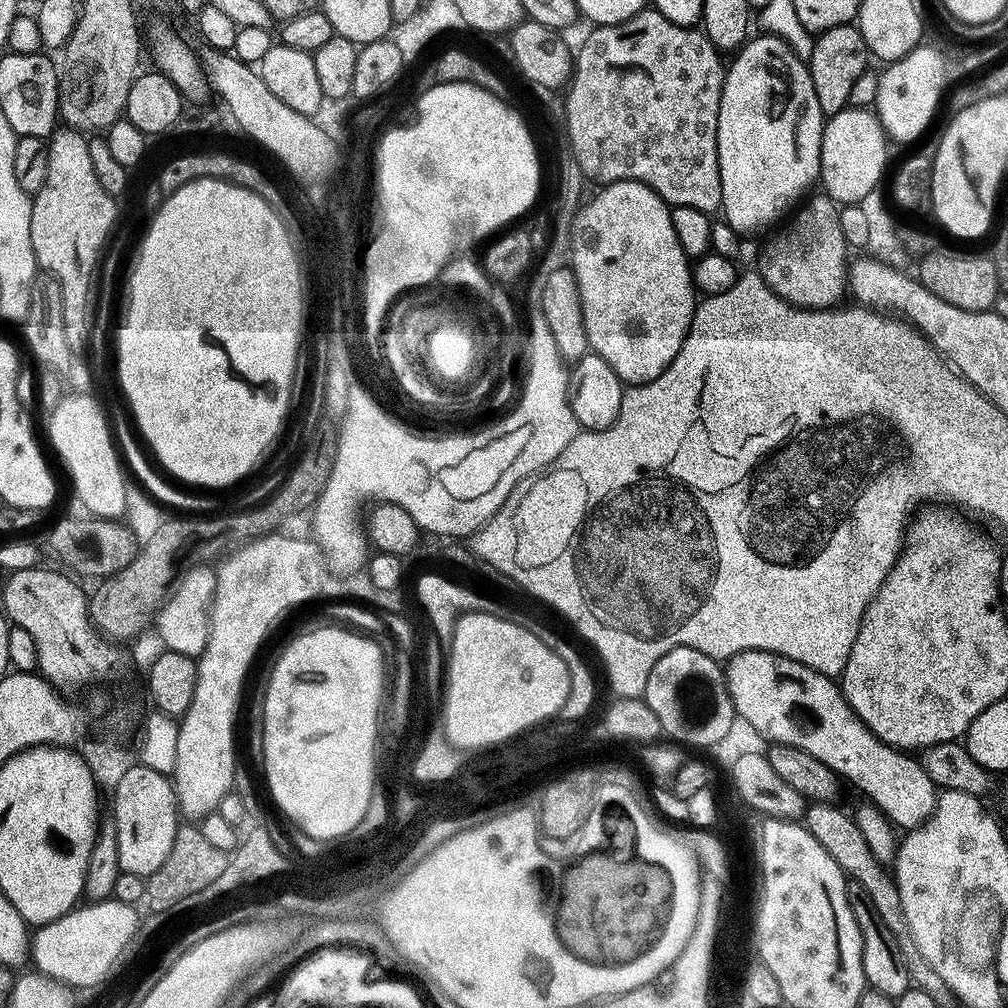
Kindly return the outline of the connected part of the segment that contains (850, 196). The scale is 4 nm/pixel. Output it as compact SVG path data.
M849 106L827 117L820 151L819 183L824 184L823 191L840 206L864 202L884 176L884 167L888 164L888 147L888 135L875 111Z

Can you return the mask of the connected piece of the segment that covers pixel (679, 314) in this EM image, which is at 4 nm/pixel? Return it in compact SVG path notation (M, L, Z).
M623 180L617 184L605 184L597 192L600 193L592 201L588 200L577 213L572 224L570 245L570 253L572 252L570 267L572 273L576 275L578 290L582 298L582 318L586 322L588 347L602 358L606 358L606 362L610 362L614 374L618 374L618 378L624 381L625 385L645 384L658 378L658 374L662 374L662 370L666 370L666 366L670 366L670 362L674 362L684 341L684 335L688 332L688 326L692 323L692 313L696 311L698 289L690 267L690 257L684 253L682 246L678 246L678 238L674 234L674 222L670 222L672 208L653 188L637 180Z

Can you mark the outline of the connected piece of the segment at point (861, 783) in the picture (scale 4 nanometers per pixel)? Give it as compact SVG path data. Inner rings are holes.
M758 650L740 652L727 661L726 677L735 715L741 721L744 719L758 735L765 736L765 741L794 746L818 758L818 762L836 773L841 781L849 780L864 795L862 797L875 804L897 829L911 830L928 821L930 814L936 809L938 789L923 769L921 761L915 755L892 748L878 739L854 714L854 710L840 693L839 683L833 677L818 674L810 670L810 666L802 666L802 662Z

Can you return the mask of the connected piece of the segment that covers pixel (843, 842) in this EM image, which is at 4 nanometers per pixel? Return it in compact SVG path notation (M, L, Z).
M811 803L802 817L802 822L812 837L818 840L818 844L835 862L845 875L858 883L870 895L871 904L875 912L882 918L883 925L886 926L890 934L894 937L894 942L900 942L902 936L911 936L905 914L902 912L901 896L898 894L897 886L893 875L887 870L883 863L875 858L870 852L866 839L860 833L853 817L847 814L836 804Z

